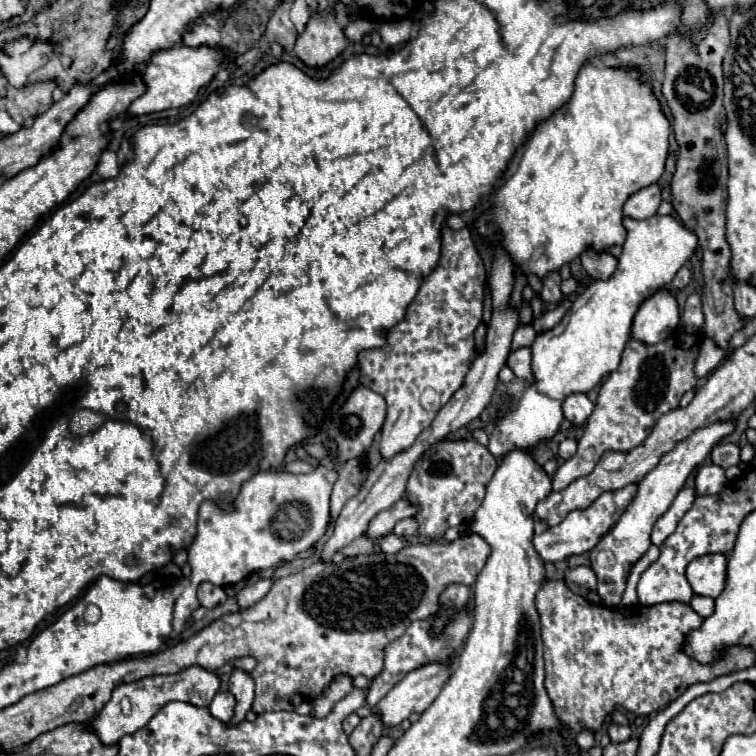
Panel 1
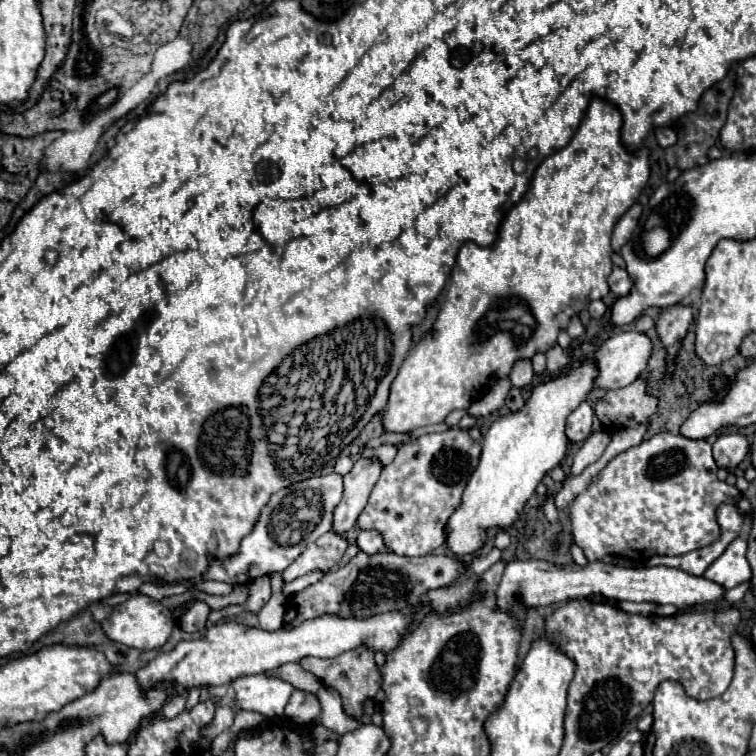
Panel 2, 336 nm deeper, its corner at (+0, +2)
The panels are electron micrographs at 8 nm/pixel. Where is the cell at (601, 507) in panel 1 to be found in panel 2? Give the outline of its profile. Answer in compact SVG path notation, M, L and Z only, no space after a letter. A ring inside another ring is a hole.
M659 433L611 459L599 477L575 497L573 537L589 561L615 555L645 563L655 555L685 555L719 539L715 511L723 503L737 505L739 499L737 487L717 479L711 445L705 439Z

